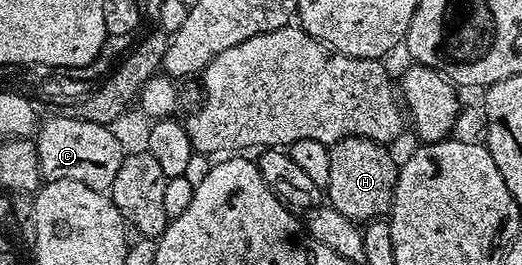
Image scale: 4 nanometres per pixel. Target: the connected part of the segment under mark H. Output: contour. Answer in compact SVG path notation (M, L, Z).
M345 137L329 146L332 164L330 182L326 185L324 193L328 198L328 204L336 211L340 211L340 215L359 223L369 223L385 218L389 214L390 208L394 206L399 162L394 161L393 155L386 149L389 148L383 142L373 141L367 137Z

